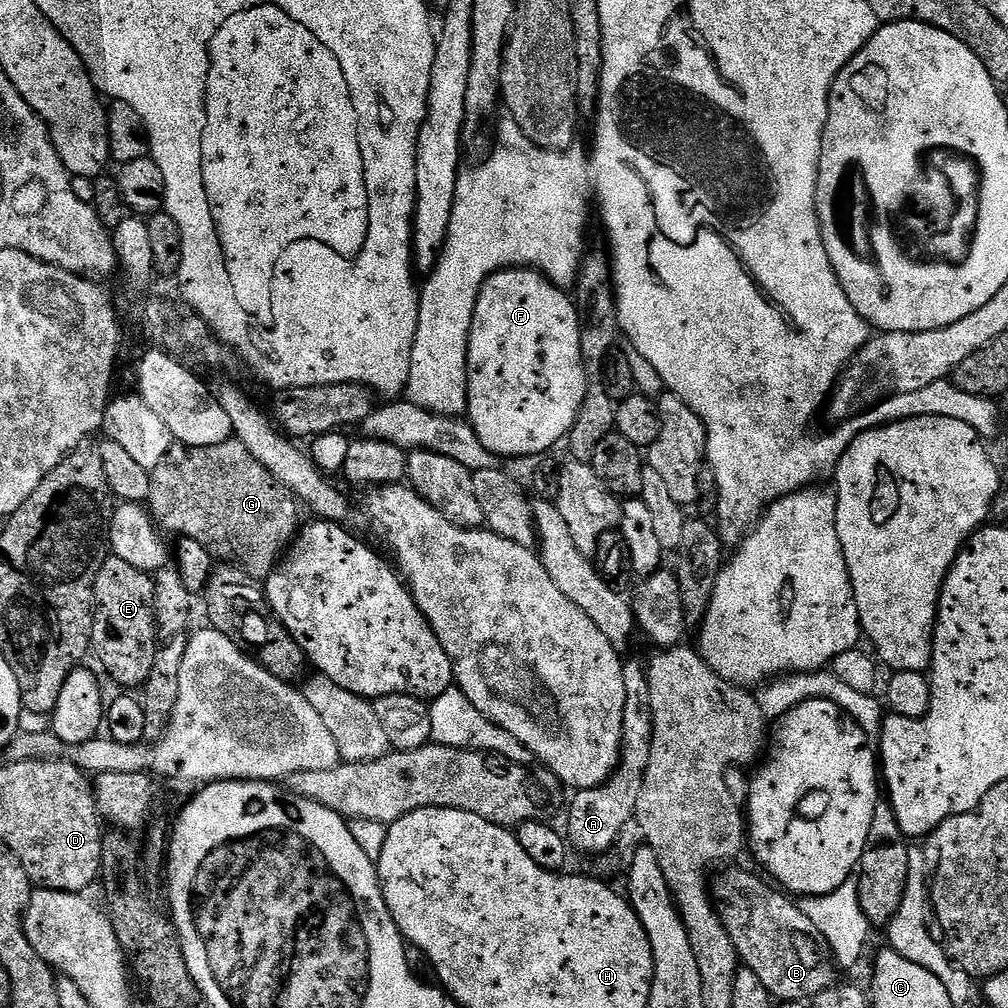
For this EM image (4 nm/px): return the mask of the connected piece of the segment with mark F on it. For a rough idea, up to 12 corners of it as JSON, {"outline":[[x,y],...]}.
{"outline":[[530,268],[478,294],[468,411],[540,458],[588,385],[573,297]]}

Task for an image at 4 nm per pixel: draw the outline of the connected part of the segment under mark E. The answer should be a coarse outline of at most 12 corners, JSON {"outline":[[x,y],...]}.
{"outline":[[109,555],[91,647],[125,689],[150,678],[155,579]]}

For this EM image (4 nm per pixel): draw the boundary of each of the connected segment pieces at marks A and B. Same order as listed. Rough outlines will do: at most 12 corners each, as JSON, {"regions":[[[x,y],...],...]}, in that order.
{"regions":[[[624,665],[620,765],[579,789],[567,843],[617,847],[650,766],[654,706],[645,665]],[[736,868],[711,881],[739,963],[777,1001],[838,983],[789,893]]]}

